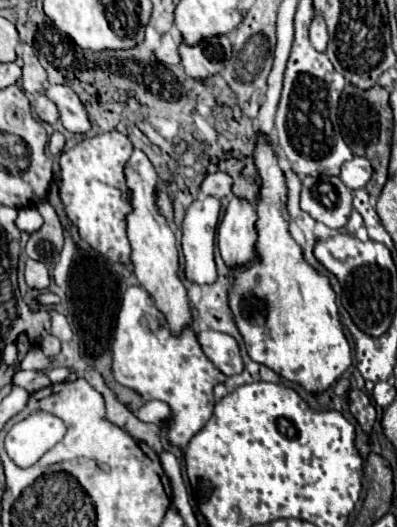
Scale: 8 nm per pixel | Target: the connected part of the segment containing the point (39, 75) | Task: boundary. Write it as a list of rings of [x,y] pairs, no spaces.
[[[22,44],[22,60],[24,60],[24,66],[22,66],[22,88],[24,88],[24,92],[28,92],[28,94],[42,92],[44,84],[46,84],[46,72],[40,66],[32,46]]]

